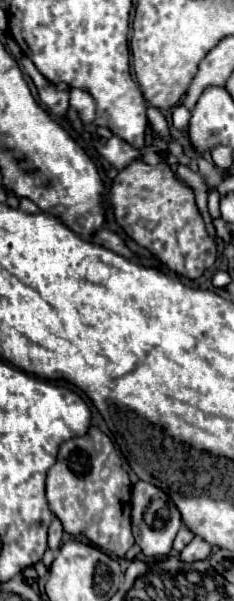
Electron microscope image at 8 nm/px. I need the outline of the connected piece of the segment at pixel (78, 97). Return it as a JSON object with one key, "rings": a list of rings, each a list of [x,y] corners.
{"rings":[[[73,88],[73,90],[69,92],[69,96],[71,96],[71,98],[69,98],[69,104],[71,104],[71,108],[77,110],[79,118],[81,118],[85,124],[93,122],[93,118],[95,118],[95,100],[93,100],[93,96],[89,96],[89,92],[79,90],[79,88]]]}

